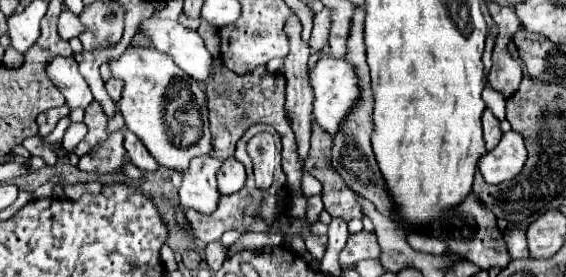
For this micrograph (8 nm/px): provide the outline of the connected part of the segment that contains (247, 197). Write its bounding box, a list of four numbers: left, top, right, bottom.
[184,126,288,244]

